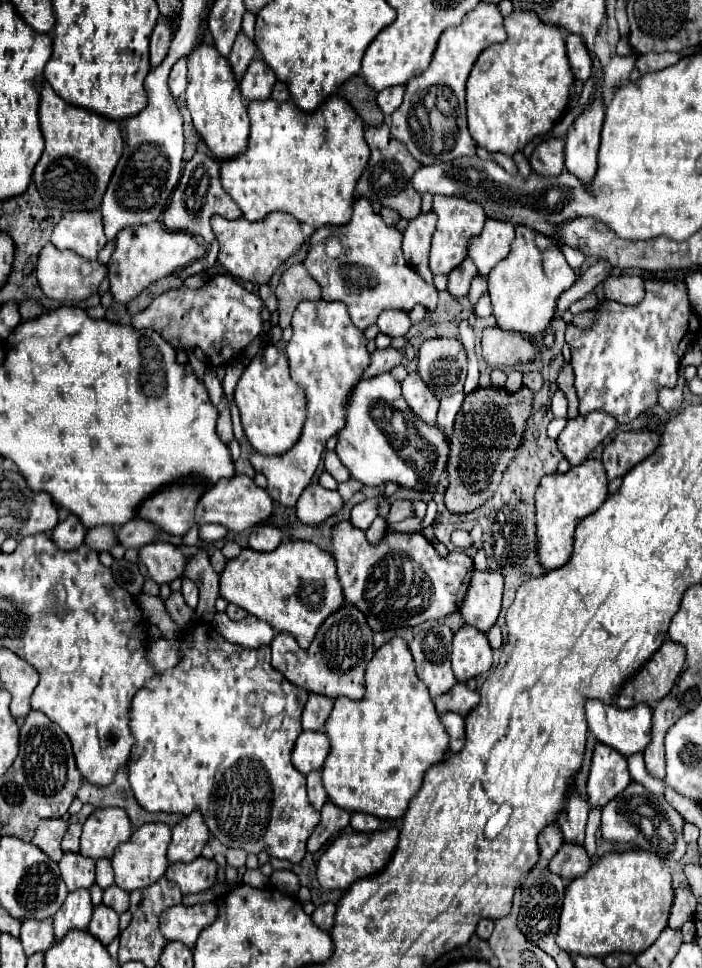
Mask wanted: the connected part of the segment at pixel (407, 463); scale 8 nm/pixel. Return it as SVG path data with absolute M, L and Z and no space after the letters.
M389 372L359 380L343 410L345 426L337 434L335 452L351 478L367 486L393 480L401 486L419 490L433 490L441 482L449 444L437 426L427 426L409 410L401 396L401 384Z

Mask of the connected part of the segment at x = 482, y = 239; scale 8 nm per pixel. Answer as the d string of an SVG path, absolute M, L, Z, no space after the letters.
M487 220L483 232L471 238L467 256L475 262L479 272L487 276L489 270L509 254L509 244L513 238L515 230L511 222Z

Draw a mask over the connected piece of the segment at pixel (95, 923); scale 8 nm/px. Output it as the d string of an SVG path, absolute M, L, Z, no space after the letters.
M95 906L93 918L87 928L103 946L109 946L109 942L119 934L119 914L111 910L109 906Z

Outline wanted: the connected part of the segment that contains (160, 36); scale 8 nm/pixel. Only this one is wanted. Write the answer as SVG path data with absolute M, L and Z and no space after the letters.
M159 20L151 36L151 68L159 66L159 62L167 56L171 38L173 38L171 26L165 20Z

